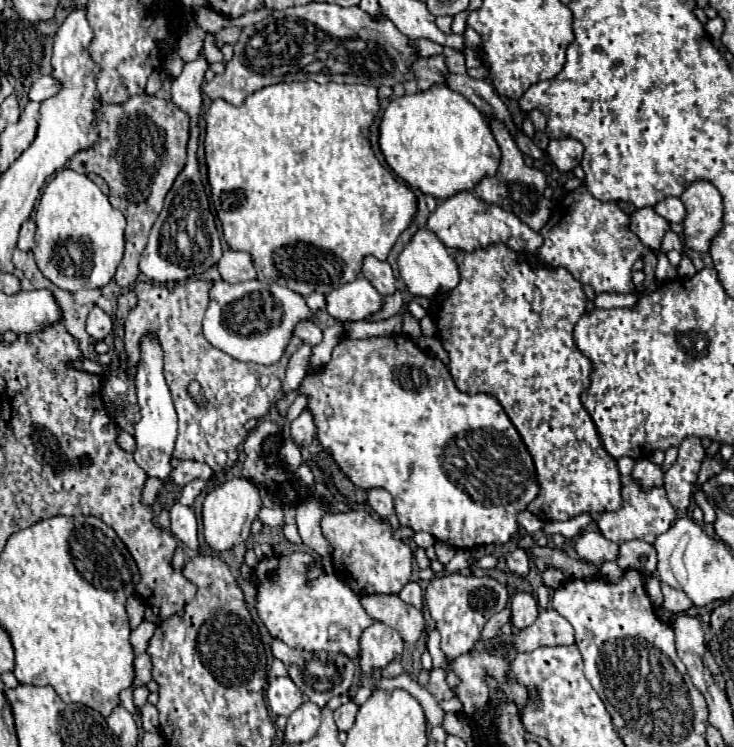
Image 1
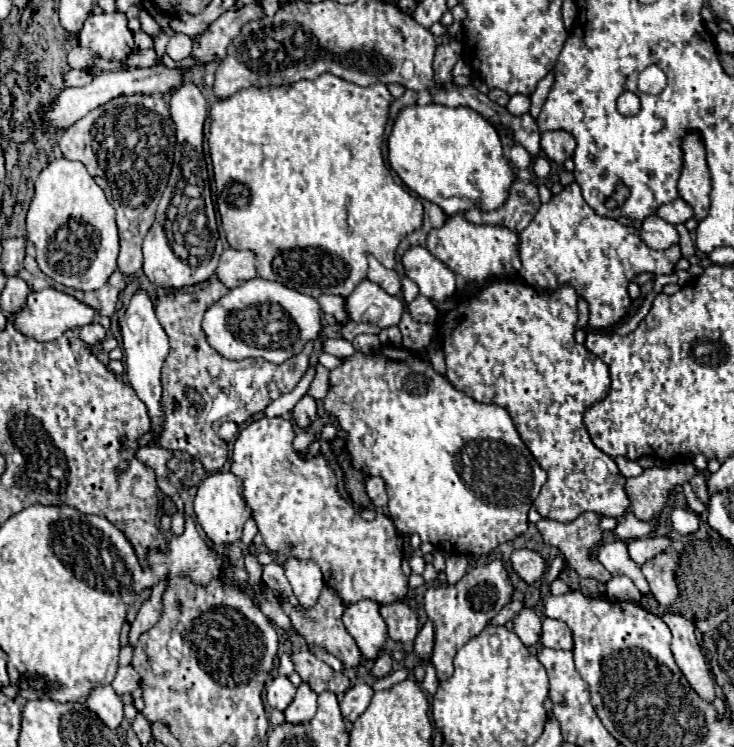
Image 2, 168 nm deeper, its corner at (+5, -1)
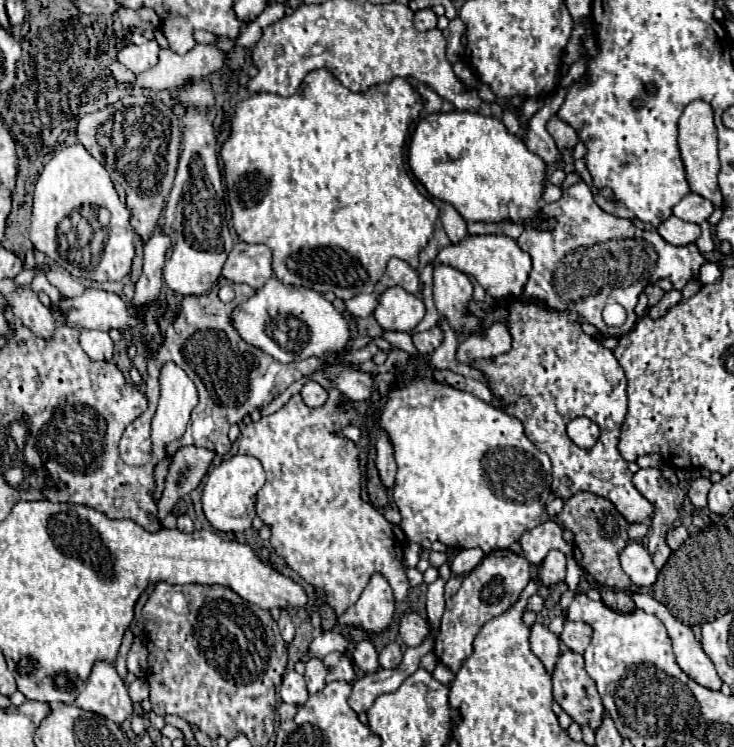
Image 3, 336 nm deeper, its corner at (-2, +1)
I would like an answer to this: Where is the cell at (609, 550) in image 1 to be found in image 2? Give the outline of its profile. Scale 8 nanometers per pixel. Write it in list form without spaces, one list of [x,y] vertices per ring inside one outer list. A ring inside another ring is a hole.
[[[614,540],[614,542],[604,542],[604,544],[600,544],[600,546],[598,546],[598,552],[596,552],[596,560],[598,560],[610,574],[624,574],[624,576],[628,576],[644,596],[650,594],[648,582],[644,580],[642,570],[630,560],[624,542]]]

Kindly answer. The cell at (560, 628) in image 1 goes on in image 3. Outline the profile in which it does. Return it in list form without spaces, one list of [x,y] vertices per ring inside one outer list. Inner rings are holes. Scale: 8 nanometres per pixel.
[[[567,622],[565,630],[559,636],[573,652],[583,654],[585,648],[591,642],[591,626],[587,626],[585,622]]]

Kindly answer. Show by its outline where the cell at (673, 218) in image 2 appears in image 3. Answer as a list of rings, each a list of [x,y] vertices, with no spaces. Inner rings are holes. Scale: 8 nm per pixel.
[[[689,194],[685,196],[675,208],[673,208],[673,214],[685,222],[695,222],[695,224],[701,224],[703,220],[707,220],[713,212],[713,202],[709,202],[707,198],[699,196],[699,194]]]

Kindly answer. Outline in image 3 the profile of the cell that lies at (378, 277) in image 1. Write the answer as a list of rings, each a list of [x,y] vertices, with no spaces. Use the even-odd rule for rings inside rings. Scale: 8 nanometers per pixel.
[[[391,258],[387,264],[387,272],[383,276],[383,280],[379,282],[379,290],[391,288],[391,286],[401,286],[411,294],[421,292],[421,280],[419,280],[419,272],[413,270],[407,262],[399,260],[399,258]]]

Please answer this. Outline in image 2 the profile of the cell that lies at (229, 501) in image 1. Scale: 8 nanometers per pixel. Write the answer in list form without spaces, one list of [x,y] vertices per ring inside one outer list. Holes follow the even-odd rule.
[[[232,472],[210,474],[198,486],[198,494],[194,498],[194,512],[196,512],[198,524],[202,526],[206,536],[216,546],[226,546],[226,544],[238,542],[242,538],[242,528],[244,528],[246,520],[252,516],[252,510],[248,508],[244,494],[242,494],[242,482]]]

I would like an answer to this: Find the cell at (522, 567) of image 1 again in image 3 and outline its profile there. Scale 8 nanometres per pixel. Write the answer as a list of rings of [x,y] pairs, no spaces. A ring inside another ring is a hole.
[[[551,550],[547,554],[547,558],[543,560],[543,564],[541,564],[539,580],[545,586],[555,586],[555,584],[559,584],[559,582],[565,580],[565,570],[567,570],[565,554],[559,552],[559,550]]]

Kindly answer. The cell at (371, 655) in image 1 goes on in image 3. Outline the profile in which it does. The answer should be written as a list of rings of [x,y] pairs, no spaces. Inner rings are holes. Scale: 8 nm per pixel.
[[[373,574],[361,598],[347,608],[339,618],[341,626],[361,626],[365,630],[381,632],[389,626],[395,610],[395,598],[383,574]]]

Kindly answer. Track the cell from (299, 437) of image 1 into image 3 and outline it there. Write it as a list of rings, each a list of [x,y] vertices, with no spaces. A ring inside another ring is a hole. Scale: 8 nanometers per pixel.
[[[307,380],[307,382],[303,384],[303,388],[301,388],[301,396],[303,396],[303,400],[305,400],[307,406],[317,408],[317,406],[323,406],[323,404],[325,404],[325,400],[327,400],[327,390],[325,390],[319,382]]]

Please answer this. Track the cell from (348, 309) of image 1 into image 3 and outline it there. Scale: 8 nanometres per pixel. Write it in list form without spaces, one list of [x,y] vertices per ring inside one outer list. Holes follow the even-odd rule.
[[[401,286],[387,288],[375,308],[375,318],[385,330],[411,332],[425,316],[421,298],[405,292]]]

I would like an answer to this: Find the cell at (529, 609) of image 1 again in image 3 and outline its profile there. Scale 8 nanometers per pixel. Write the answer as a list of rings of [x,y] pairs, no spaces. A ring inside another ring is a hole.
[[[535,622],[531,626],[531,650],[551,674],[555,662],[559,660],[559,638],[553,632],[549,632],[549,628],[541,622]]]

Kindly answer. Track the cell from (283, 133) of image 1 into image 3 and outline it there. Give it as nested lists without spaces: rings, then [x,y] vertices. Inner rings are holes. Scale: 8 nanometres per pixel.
[[[327,70],[309,72],[293,96],[283,98],[277,94],[255,94],[255,96],[249,96],[237,104],[235,114],[231,118],[231,136],[221,148],[227,196],[229,196],[229,206],[233,212],[233,228],[243,242],[265,244],[273,250],[273,272],[279,278],[279,282],[283,282],[285,286],[311,288],[315,292],[333,292],[337,298],[349,300],[357,294],[373,292],[377,282],[385,274],[389,258],[393,258],[393,256],[409,262],[411,268],[419,266],[419,252],[427,246],[429,236],[433,234],[435,222],[439,218],[439,208],[429,198],[425,198],[413,184],[411,176],[405,176],[405,172],[403,172],[403,168],[405,168],[403,146],[409,138],[409,128],[417,120],[421,110],[423,110],[423,100],[405,78],[395,78],[395,80],[387,82],[385,96],[383,96],[383,84],[371,86],[365,92],[351,92]]]

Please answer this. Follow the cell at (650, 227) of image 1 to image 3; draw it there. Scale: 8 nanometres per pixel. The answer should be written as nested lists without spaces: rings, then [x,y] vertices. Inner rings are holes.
[[[671,216],[663,224],[659,224],[657,232],[673,246],[687,246],[687,244],[691,244],[699,238],[701,228],[699,228],[699,224],[685,222],[685,220],[679,220],[679,218]]]

